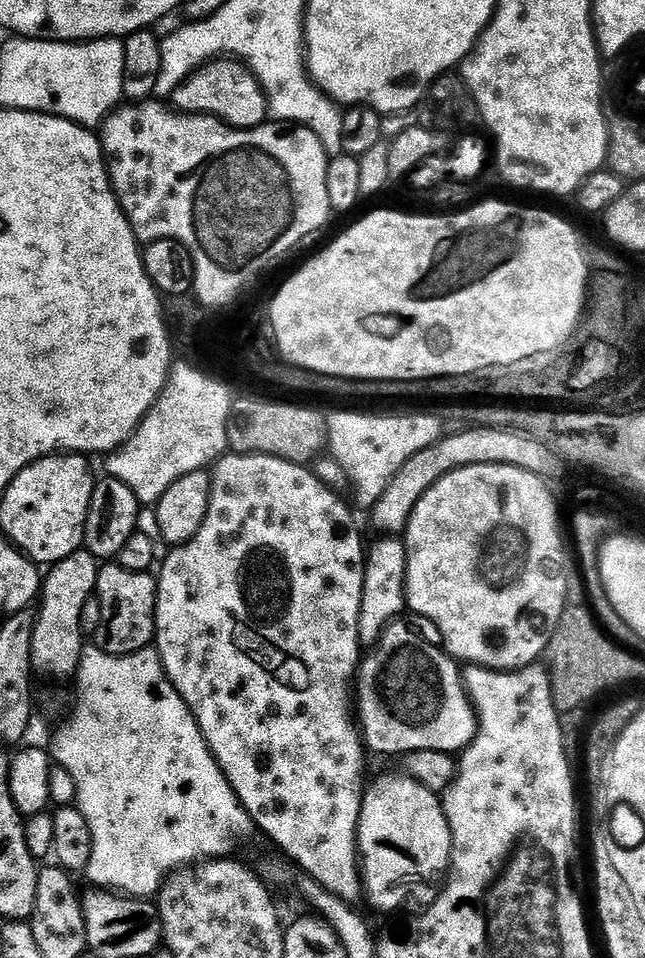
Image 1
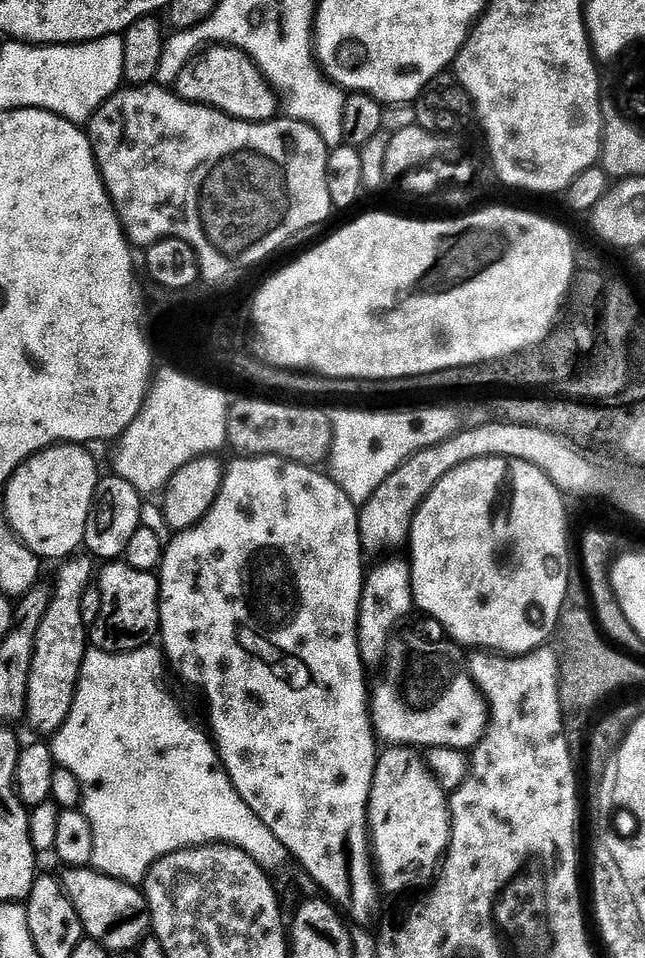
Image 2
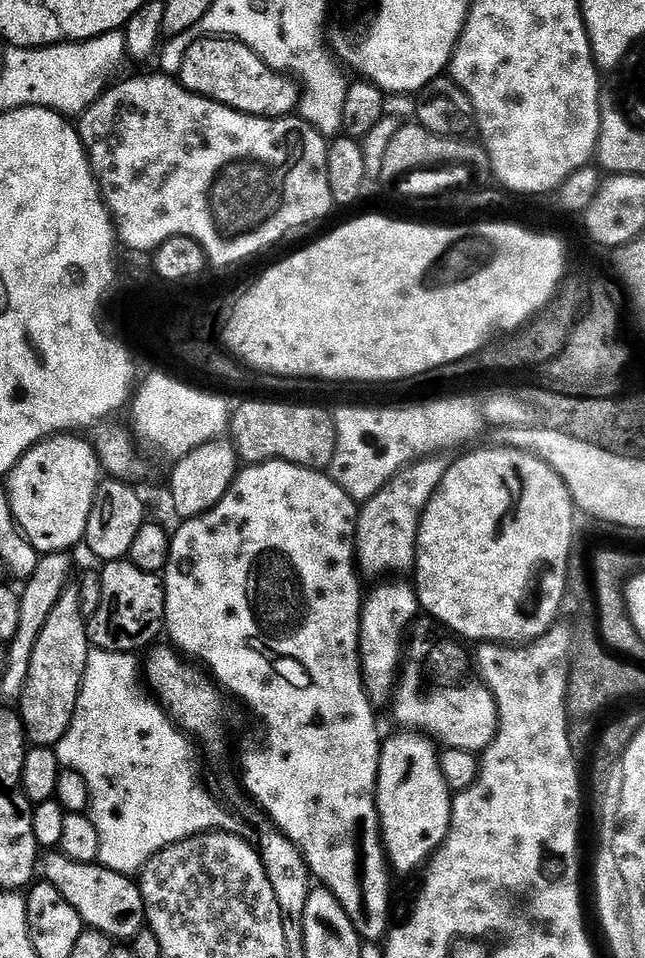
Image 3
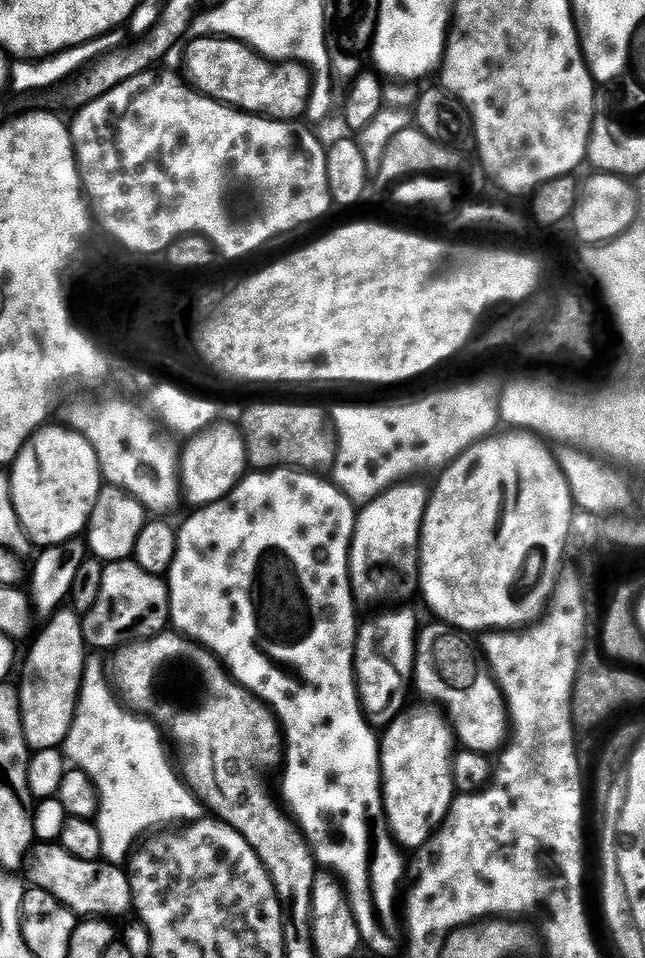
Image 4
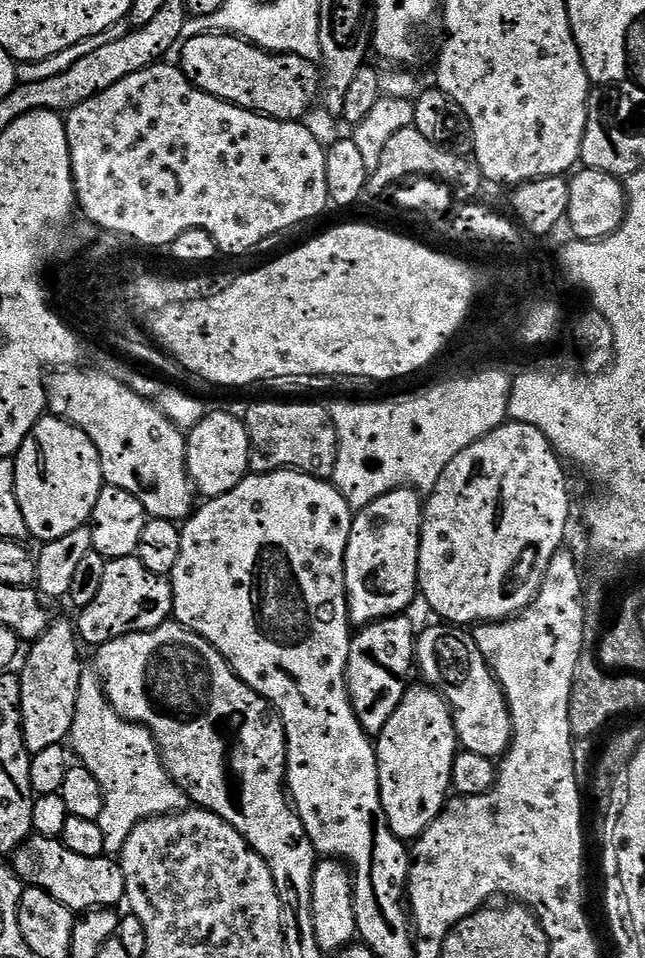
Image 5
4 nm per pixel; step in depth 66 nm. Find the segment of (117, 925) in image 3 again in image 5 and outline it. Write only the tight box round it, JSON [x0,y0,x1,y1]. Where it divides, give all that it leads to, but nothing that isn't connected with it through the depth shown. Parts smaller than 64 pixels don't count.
[10,836,125,914]

